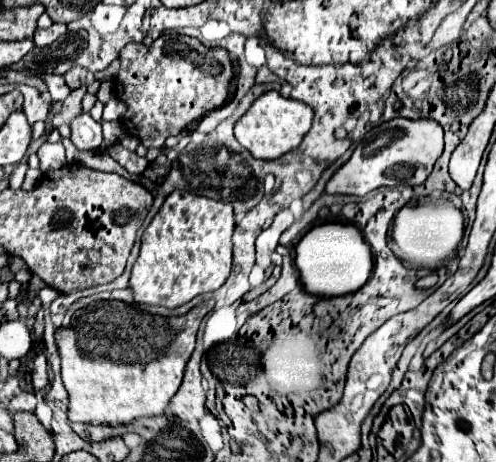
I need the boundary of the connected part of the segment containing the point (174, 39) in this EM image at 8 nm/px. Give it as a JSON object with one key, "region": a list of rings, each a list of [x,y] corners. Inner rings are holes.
{"region":[[[167,33],[149,47],[129,43],[119,53],[121,69],[115,79],[117,99],[127,105],[123,123],[141,143],[161,149],[169,135],[179,135],[191,121],[219,109],[229,91],[233,65],[225,49],[209,49],[193,37]]]}

